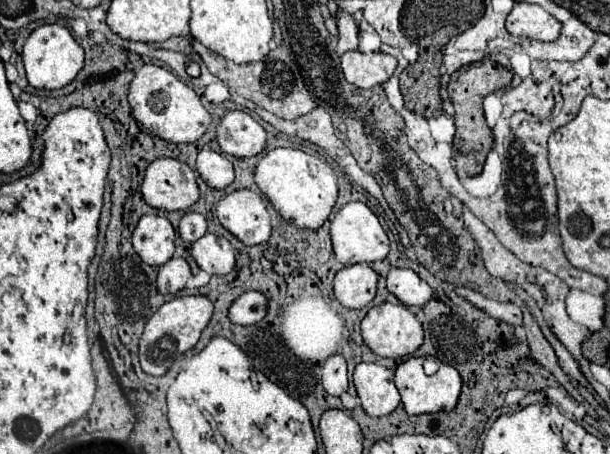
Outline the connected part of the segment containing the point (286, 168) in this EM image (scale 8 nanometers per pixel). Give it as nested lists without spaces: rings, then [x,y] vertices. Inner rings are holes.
[[[271,149],[271,151],[267,151],[255,167],[255,183],[267,195],[271,205],[281,213],[281,217],[285,221],[291,221],[299,229],[305,229],[305,227],[319,229],[325,223],[325,219],[329,217],[329,213],[337,201],[337,191],[339,191],[337,177],[335,177],[333,169],[323,159],[309,155],[301,149]]]

